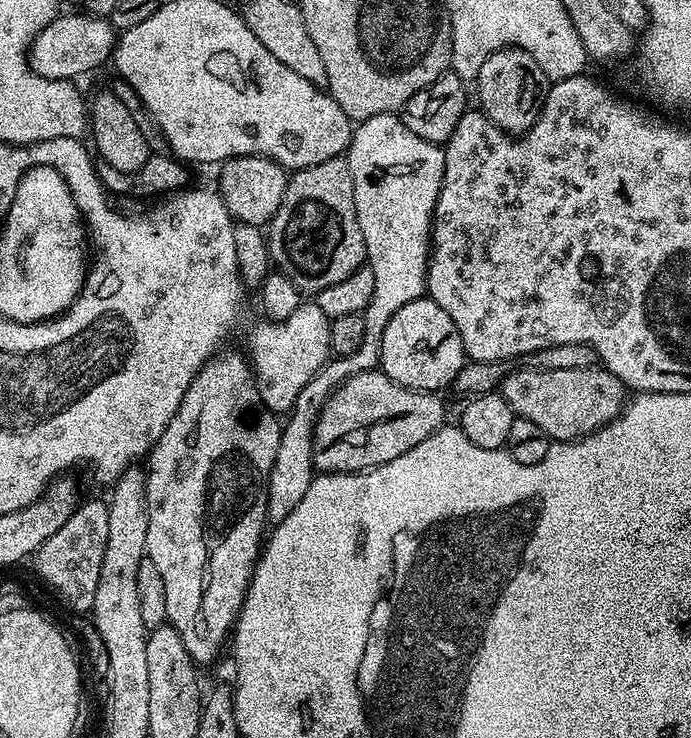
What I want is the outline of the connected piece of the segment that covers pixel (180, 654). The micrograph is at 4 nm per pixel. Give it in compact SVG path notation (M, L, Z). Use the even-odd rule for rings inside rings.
M165 622L147 635L146 671L149 673L150 717L200 718L202 700L198 694L195 669L196 663L175 627Z

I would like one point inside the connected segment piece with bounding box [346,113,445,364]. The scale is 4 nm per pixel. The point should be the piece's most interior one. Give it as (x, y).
(397, 176)

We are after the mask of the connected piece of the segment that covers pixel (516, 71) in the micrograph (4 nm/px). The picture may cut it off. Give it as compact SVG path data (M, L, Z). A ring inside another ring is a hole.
M504 48L488 56L476 79L478 96L484 114L511 136L521 136L537 120L550 87L534 58L520 48Z

